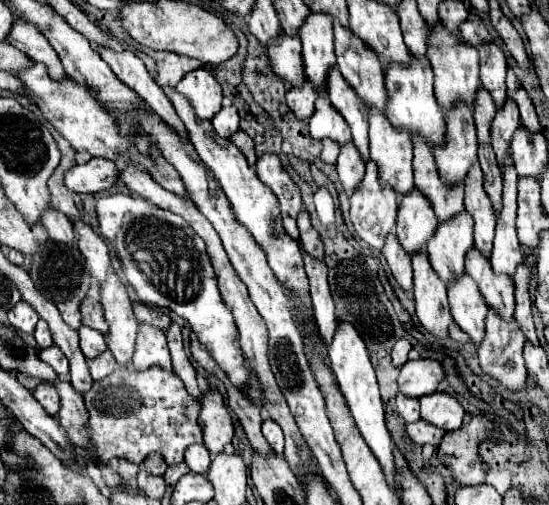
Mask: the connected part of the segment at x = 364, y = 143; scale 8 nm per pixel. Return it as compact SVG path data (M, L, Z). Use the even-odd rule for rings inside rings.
M339 69L327 75L327 97L333 103L333 107L343 115L343 119L349 123L355 147L359 149L363 159L369 161L369 137L367 137L369 111L367 107L363 107L363 103L359 103L359 95L355 95L355 91L347 87L347 81L343 79L343 75L339 75Z

